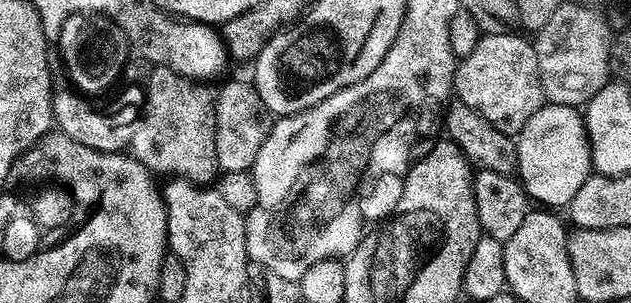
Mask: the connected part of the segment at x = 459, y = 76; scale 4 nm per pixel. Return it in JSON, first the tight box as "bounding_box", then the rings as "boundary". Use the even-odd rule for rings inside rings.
{"bounding_box":[453,34,546,138],"boundary":[[[521,34],[482,35],[471,54],[460,57],[453,70],[453,92],[462,104],[471,106],[495,130],[516,138],[527,126],[531,114],[535,114],[546,103],[540,86],[539,66],[536,65],[534,41],[524,40]]]}

